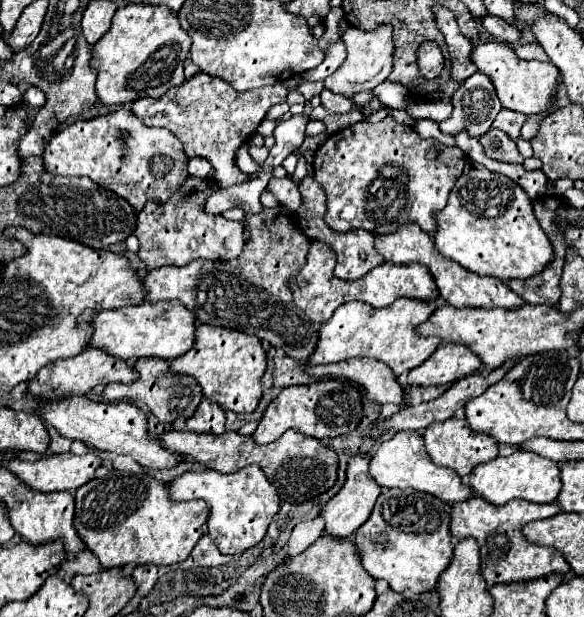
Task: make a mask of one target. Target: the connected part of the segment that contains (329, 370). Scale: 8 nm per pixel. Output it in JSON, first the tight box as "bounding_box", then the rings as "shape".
{"bounding_box":[305,358,405,404],"shape":[[[351,358],[337,364],[323,364],[319,368],[305,366],[305,372],[317,378],[345,378],[361,388],[365,388],[367,398],[373,404],[405,404],[405,388],[399,384],[397,376],[383,362],[369,358]]]}

